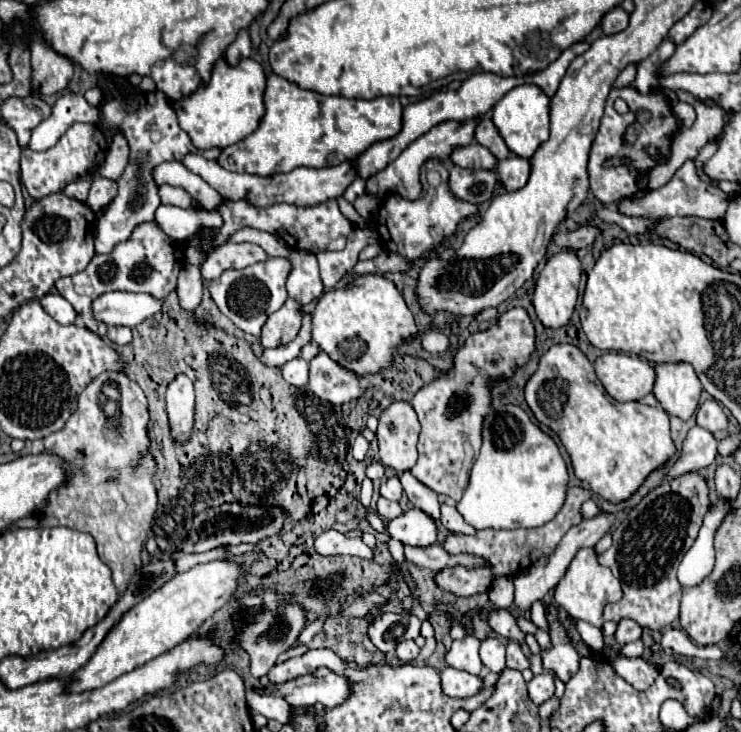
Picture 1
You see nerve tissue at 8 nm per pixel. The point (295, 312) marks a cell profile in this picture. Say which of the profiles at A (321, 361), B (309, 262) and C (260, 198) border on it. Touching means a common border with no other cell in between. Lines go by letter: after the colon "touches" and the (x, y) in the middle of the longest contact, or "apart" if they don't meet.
A: apart
B: touches (296, 301)
C: apart

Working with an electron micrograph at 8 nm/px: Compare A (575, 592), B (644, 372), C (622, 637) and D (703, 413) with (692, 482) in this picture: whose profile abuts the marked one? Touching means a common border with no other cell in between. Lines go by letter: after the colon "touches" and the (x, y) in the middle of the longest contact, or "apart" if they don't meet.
A: touches (611, 572)
B: apart
C: touches (633, 620)
D: apart

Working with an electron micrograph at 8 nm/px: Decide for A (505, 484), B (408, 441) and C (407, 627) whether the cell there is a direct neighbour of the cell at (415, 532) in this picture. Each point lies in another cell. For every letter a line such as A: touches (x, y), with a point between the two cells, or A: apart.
A: apart
B: apart
C: apart

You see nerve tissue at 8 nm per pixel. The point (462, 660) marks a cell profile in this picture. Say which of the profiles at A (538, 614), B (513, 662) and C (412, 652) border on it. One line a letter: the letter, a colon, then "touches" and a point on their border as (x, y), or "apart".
A: apart
B: apart
C: apart

